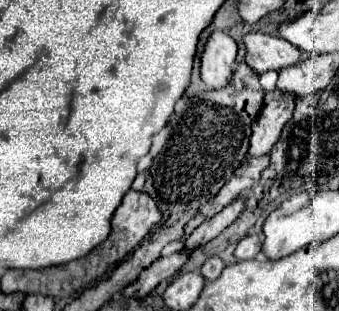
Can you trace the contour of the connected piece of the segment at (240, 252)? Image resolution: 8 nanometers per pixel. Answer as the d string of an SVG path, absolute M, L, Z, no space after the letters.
M251 234L251 236L241 238L241 242L237 244L237 250L235 250L235 256L237 256L239 260L251 260L251 258L255 258L259 252L261 252L261 240L259 240L259 236Z

